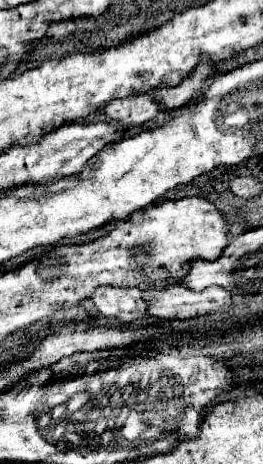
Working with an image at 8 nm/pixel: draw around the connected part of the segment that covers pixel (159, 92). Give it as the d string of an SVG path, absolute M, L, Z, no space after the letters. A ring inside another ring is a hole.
M214 64L212 66L198 66L198 70L194 70L194 74L190 78L184 78L184 82L176 88L156 88L156 98L162 106L174 110L180 106L186 106L192 96L210 80L214 72Z

